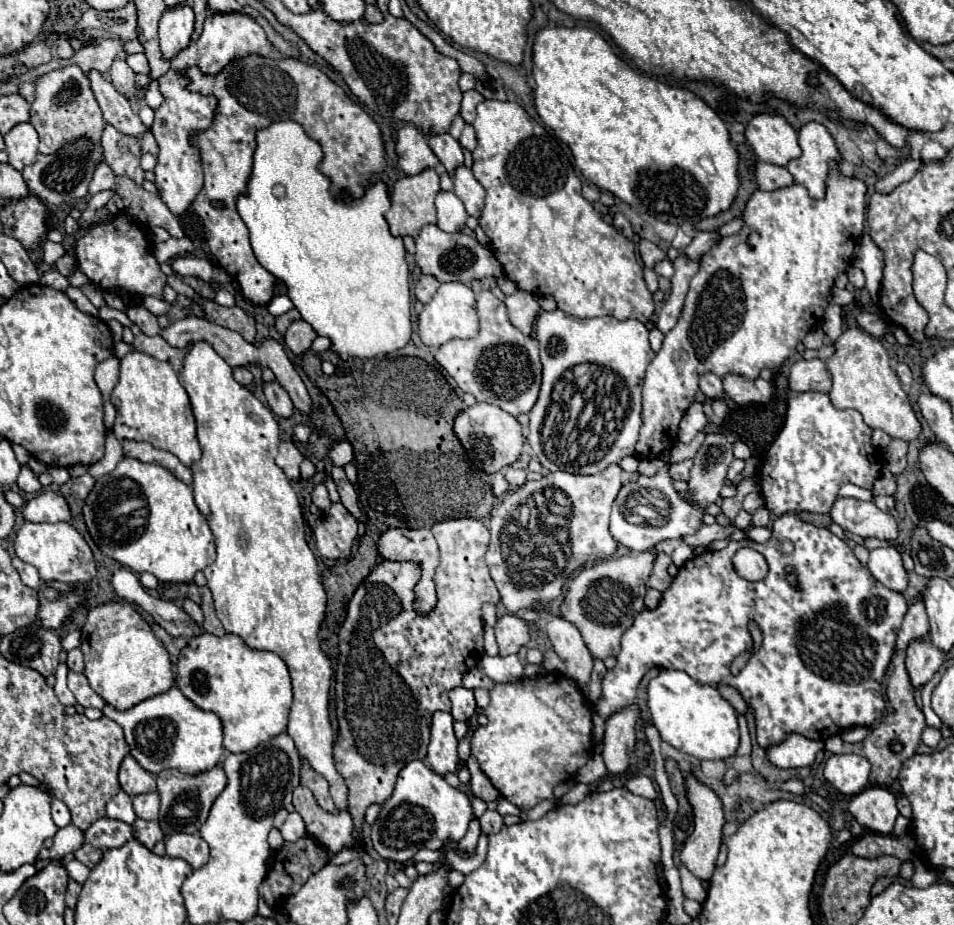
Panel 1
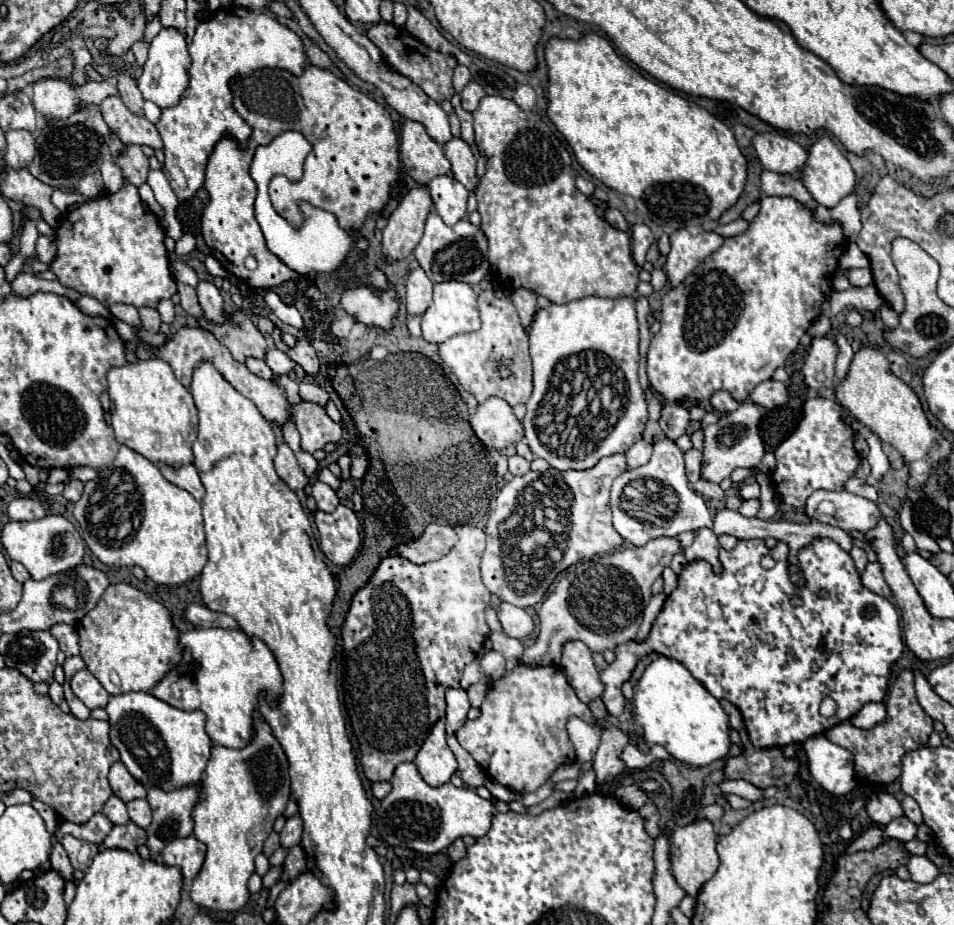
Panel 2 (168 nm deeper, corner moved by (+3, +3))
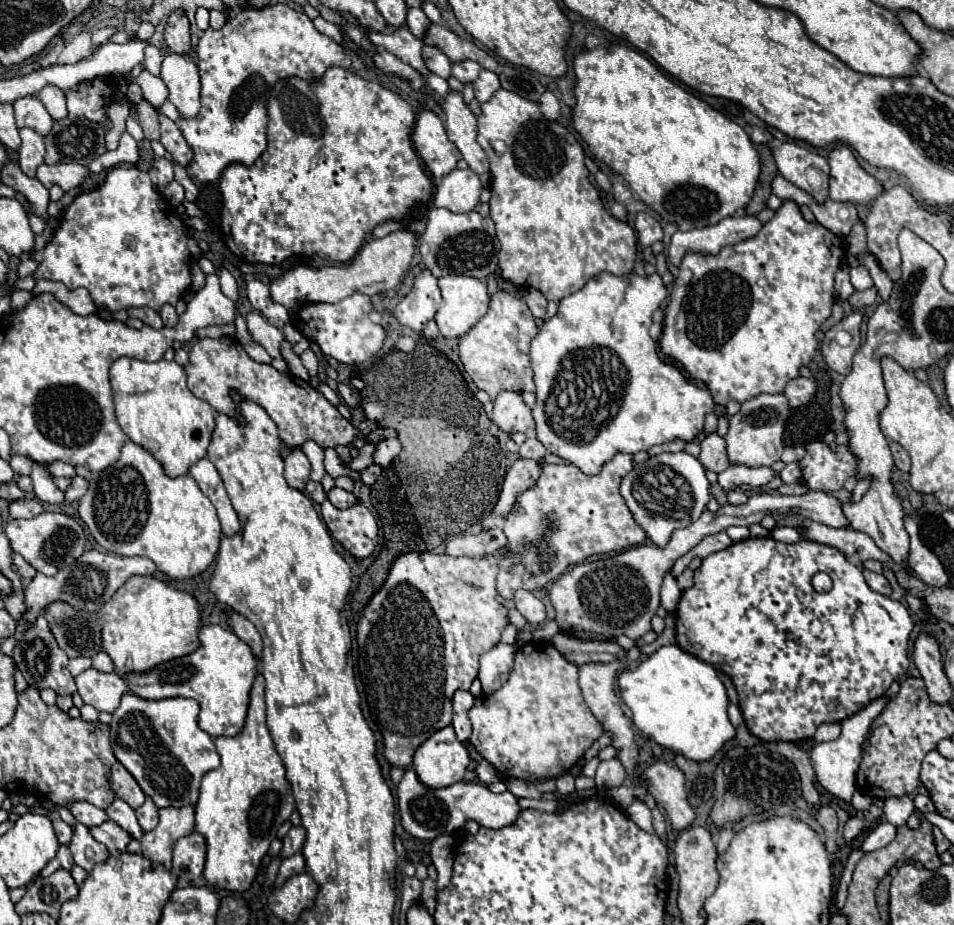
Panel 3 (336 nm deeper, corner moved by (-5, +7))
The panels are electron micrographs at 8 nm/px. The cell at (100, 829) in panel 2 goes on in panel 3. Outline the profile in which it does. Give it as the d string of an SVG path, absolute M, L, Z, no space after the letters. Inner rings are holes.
M74 802L74 804L70 804L70 812L74 814L74 818L78 822L82 822L88 828L100 826L100 824L104 824L108 820L108 814L104 810L96 808L96 806L88 804L88 802Z

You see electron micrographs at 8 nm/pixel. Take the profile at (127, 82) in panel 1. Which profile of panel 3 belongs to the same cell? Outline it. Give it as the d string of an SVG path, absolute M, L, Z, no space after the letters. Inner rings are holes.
M142 100L136 104L136 116L144 130L144 136L148 140L158 140L158 136L160 136L158 134L158 110L150 102Z

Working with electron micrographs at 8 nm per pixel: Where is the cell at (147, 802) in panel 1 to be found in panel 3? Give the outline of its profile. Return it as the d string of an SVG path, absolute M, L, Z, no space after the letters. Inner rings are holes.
M146 798L146 802L140 808L136 808L136 816L144 832L154 830L158 826L158 808L152 802L152 798Z

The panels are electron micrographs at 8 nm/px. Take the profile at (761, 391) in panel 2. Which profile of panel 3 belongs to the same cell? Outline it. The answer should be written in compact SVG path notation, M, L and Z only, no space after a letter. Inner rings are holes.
M794 378L792 382L786 384L782 394L788 398L790 408L796 408L796 406L808 404L814 392L816 392L816 382L812 378Z

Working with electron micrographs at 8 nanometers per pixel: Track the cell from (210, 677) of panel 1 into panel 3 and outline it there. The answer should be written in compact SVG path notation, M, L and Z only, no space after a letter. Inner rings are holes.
M202 626L198 638L200 638L200 646L192 654L164 662L146 674L128 674L128 676L124 676L124 680L130 688L130 692L134 692L146 700L162 700L162 698L176 698L176 696L194 698L196 702L200 702L198 724L202 730L206 730L212 738L236 736L244 728L248 702L250 702L250 690L252 690L252 684L258 674L258 658L252 654L252 648L228 628Z

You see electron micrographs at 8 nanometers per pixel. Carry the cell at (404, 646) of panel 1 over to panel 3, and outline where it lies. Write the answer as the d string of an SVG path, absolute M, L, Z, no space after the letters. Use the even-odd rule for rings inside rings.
M408 552L408 554L400 554L390 572L386 582L382 584L382 588L370 598L370 602L366 604L362 618L358 622L358 630L356 630L356 642L358 642L358 670L360 670L360 680L364 684L364 694L366 694L366 702L372 714L372 720L376 722L382 738L384 738L384 758L390 762L390 766L396 768L408 768L412 764L412 756L416 752L416 748L428 740L434 732L446 728L452 722L452 696L458 688L470 688L472 680L478 674L478 658L480 654L484 654L486 650L490 650L492 646L498 644L502 630L508 626L506 620L506 608L496 600L496 570L498 570L498 558L494 554L484 554L482 558L468 558L468 556L446 556L446 554L430 554L430 552Z

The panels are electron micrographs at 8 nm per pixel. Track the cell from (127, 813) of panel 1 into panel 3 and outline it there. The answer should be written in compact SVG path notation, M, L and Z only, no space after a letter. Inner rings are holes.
M116 798L116 800L106 808L106 814L108 814L110 820L114 820L116 824L120 824L132 838L136 838L136 840L142 838L144 832L142 832L140 824L138 824L136 814L134 814L134 810L130 808L130 804L126 804L124 800Z

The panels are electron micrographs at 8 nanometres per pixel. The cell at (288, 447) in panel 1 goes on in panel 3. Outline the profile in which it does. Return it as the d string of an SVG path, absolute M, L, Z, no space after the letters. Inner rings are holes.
M290 450L284 458L284 476L286 482L296 488L296 490L304 490L308 476L310 476L310 462L306 458L306 454L302 450Z

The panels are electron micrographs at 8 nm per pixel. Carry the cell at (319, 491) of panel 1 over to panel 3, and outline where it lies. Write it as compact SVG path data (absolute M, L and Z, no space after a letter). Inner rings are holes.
M332 488L330 492L328 492L328 500L336 506L336 508L348 508L348 506L352 506L352 504L356 504L356 498L354 498L354 494L352 492L346 492L346 490L342 490L342 488Z

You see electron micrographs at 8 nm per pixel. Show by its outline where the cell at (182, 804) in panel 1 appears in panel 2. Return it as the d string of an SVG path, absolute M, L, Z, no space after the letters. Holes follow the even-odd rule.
M198 786L178 788L174 792L162 792L160 788L148 790L146 800L152 808L152 824L148 826L146 846L152 860L164 850L164 846L176 838L192 834L190 812L198 802Z

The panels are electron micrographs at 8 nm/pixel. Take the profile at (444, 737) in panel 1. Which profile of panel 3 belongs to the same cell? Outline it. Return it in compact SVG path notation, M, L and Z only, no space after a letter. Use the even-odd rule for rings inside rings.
M446 726L432 734L414 754L412 768L420 774L420 782L426 786L444 788L464 780L470 756L466 746L458 742L454 728Z

